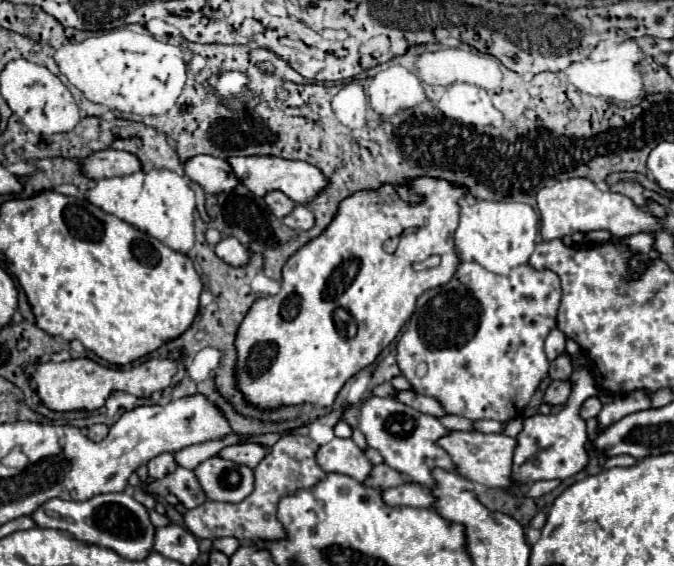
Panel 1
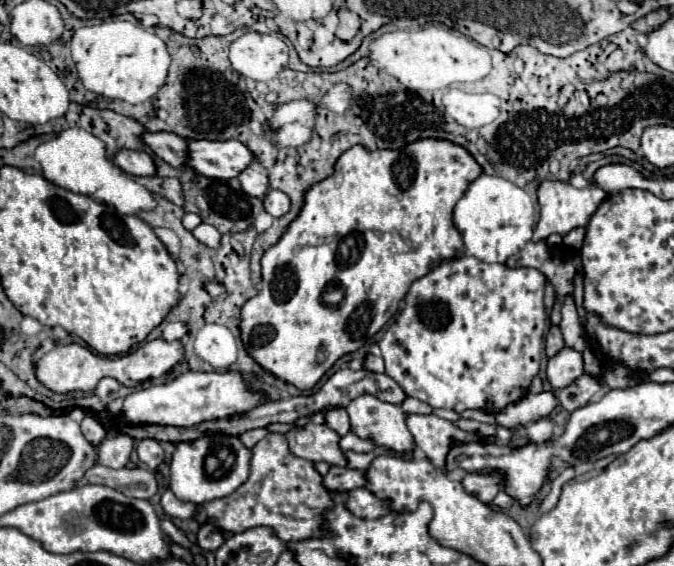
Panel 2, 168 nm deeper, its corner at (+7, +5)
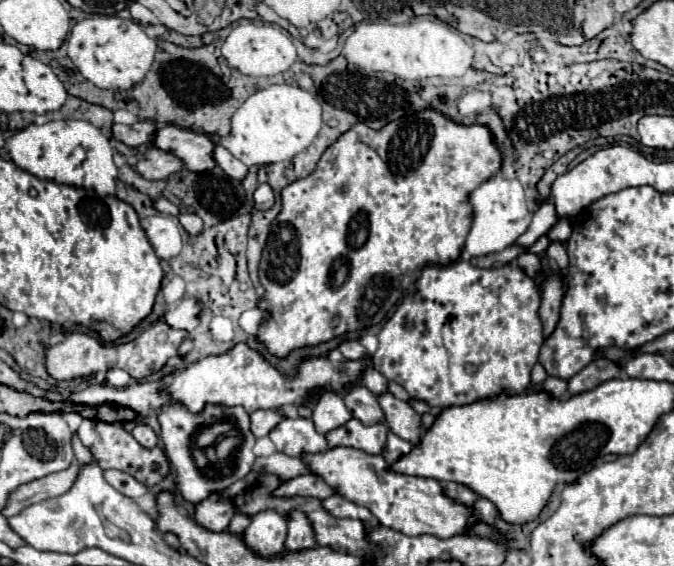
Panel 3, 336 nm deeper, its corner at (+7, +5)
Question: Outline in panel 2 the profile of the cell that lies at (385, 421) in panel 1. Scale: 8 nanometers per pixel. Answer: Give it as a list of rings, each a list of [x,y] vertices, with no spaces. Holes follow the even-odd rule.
[[[361,395],[347,405],[347,413],[349,413],[349,419],[351,419],[351,431],[357,437],[369,439],[373,445],[391,449],[395,453],[411,453],[415,449],[413,435],[411,435],[411,431],[407,429],[407,423],[405,423],[407,413],[401,411],[399,405],[385,403],[377,397],[373,397],[373,395]]]

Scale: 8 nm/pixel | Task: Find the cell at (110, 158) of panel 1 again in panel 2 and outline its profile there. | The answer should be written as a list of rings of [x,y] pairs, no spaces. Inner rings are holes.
[[[117,151],[111,161],[129,175],[155,175],[155,163],[145,151]]]

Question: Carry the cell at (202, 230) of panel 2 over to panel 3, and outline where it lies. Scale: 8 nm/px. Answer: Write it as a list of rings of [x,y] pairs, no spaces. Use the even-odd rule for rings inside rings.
[[[179,213],[179,223],[185,227],[189,235],[199,235],[203,231],[203,221],[193,213]]]

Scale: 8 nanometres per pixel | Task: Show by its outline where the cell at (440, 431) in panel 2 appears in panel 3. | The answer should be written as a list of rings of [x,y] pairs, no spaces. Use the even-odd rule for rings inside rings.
[[[389,391],[377,395],[377,401],[385,413],[385,423],[389,429],[413,445],[421,439],[421,425],[419,425],[419,413],[413,411],[413,407],[407,401],[401,401],[393,397]]]

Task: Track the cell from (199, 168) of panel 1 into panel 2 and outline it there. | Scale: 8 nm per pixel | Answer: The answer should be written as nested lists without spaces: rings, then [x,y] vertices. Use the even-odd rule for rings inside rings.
[[[145,133],[143,141],[153,149],[157,157],[175,169],[189,169],[181,159],[185,159],[185,139],[175,133]]]

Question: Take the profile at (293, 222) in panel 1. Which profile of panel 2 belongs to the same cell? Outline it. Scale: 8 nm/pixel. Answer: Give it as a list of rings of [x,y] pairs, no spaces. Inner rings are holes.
[[[271,189],[267,193],[267,197],[263,199],[263,205],[265,205],[265,211],[273,217],[281,217],[285,213],[291,211],[291,203],[289,203],[289,197],[283,193],[283,191],[275,191]]]

